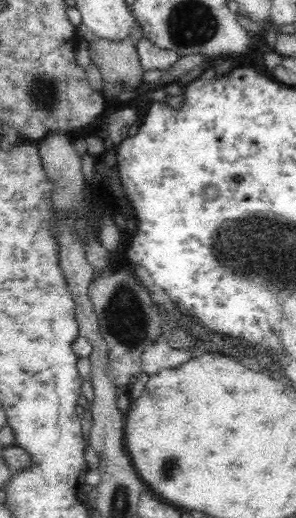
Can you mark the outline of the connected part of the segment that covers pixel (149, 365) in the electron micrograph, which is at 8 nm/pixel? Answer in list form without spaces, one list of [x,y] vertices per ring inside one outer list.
[[[157,337],[142,353],[142,368],[149,376],[169,367],[179,367],[187,359],[194,357],[186,349],[172,349],[166,345],[166,339]]]

